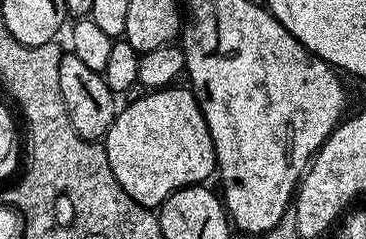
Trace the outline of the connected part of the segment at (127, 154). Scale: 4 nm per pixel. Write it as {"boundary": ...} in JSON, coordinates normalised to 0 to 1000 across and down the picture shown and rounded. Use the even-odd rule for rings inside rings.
{"boundary":[[[448,368],[393,389],[393,410],[358,427],[317,473],[309,519],[287,582],[287,623],[298,653],[298,703],[309,703],[309,736],[320,736],[320,770],[342,787],[342,803],[374,854],[404,870],[432,870],[445,841],[484,791],[511,778],[541,778],[563,766],[566,741],[590,724],[587,623],[571,536],[560,519],[560,485],[519,372]]]}

